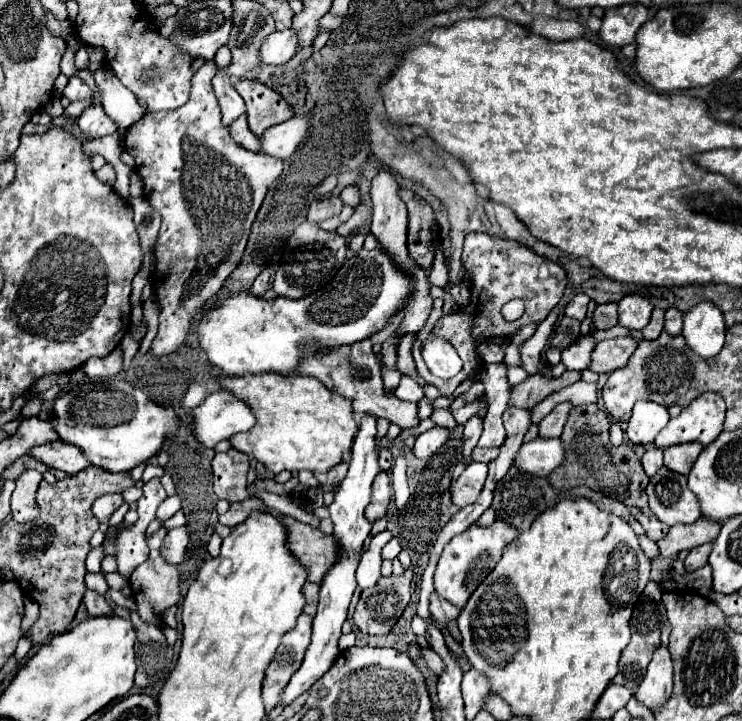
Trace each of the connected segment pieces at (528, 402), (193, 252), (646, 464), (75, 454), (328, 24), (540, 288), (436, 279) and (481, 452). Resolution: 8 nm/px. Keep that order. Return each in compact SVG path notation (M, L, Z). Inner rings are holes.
M565 370L559 378L545 378L541 374L529 376L525 382L511 386L509 404L519 408L531 408L541 400L545 400L549 394L567 386L567 382L577 382L577 380L581 380L581 372L569 372L569 370Z
M209 60L197 70L191 80L193 88L187 104L169 112L147 112L125 134L125 150L135 158L135 170L145 184L145 198L163 220L155 244L157 276L153 274L153 290L161 306L159 332L151 346L155 356L171 354L185 342L191 316L219 292L227 276L237 268L245 252L251 224L267 194L267 188L283 170L283 160L249 152L231 140L229 130L221 124L221 110L211 86L215 68L215 62Z
M649 448L649 450L643 454L641 462L643 462L643 468L645 468L647 476L653 476L653 474L663 466L663 450L659 450L659 448Z
M61 440L35 446L27 454L31 458L43 462L47 468L63 470L67 474L77 474L79 470L89 466L87 460L83 460L83 452L79 452L79 448L71 448L69 444L61 444Z
M327 14L327 16L323 16L321 20L319 20L319 30L321 32L331 32L331 30L335 30L335 28L339 28L339 22L341 22L343 18L341 16L333 16L333 14Z
M481 232L467 234L465 248L463 248L463 266L473 276L471 304L461 308L461 314L441 316L433 326L433 334L445 338L457 350L459 358L463 360L463 370L455 378L449 378L449 380L435 378L423 362L423 356L421 356L423 342L415 340L415 344L413 344L413 358L415 358L415 364L417 364L419 376L427 384L437 386L443 396L451 396L453 390L469 374L481 372L483 360L477 362L477 356L479 356L477 354L477 344L481 340L485 340L489 336L513 336L525 324L543 322L549 316L549 312L559 304L559 300L563 298L563 292L567 288L565 270L557 262L551 262L549 258L543 258L543 256L535 254L531 248L527 248L519 242L495 238L495 236L481 234ZM513 298L525 300L527 308L525 308L525 314L519 320L505 322L503 316L501 316L501 308L503 308L503 304L507 304ZM483 332L485 332L485 336L483 336Z
M439 250L437 256L435 256L435 262L433 262L431 270L429 270L429 280L431 280L431 284L437 286L437 288L447 288L447 284L449 284L449 276L447 276L447 268L445 268L443 250Z
M479 446L471 454L473 460L481 460L485 464L489 464L491 460L495 460L497 456L499 456L499 448L479 448Z

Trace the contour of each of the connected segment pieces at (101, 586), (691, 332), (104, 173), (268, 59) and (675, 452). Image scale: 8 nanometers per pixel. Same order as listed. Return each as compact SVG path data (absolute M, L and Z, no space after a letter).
M99 572L99 574L87 574L85 576L85 582L87 582L87 588L89 590L95 590L101 596L105 596L105 592L109 588L107 582L105 582L105 578L103 578L103 572Z
M713 302L695 304L683 320L683 338L687 346L701 358L719 354L725 342L723 312Z
M105 164L101 170L95 172L95 176L97 176L103 184L107 184L107 186L113 186L113 184L115 184L115 170L113 170L111 164Z
M291 28L269 34L259 48L261 62L271 66L285 64L295 56L295 52L297 52L297 42L295 42L295 32L291 32Z
M679 444L665 450L665 466L673 472L687 474L695 464L697 456L703 452L703 444Z

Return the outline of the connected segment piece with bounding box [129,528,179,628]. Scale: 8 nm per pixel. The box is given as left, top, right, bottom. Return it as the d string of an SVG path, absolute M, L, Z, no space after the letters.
M159 528L155 534L147 536L147 546L149 546L149 558L135 568L135 572L131 574L129 582L131 582L131 590L135 594L135 602L139 606L139 616L159 628L163 628L161 624L161 612L169 606L175 606L179 602L179 570L177 566L173 564L167 564L163 558L161 558L161 542L165 538L167 530L165 528Z

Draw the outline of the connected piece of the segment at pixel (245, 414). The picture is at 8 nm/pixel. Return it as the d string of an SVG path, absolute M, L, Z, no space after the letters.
M219 390L209 394L197 408L191 410L191 436L207 446L213 448L217 442L231 438L237 432L251 430L255 426L255 416L243 400L231 396L231 392Z

